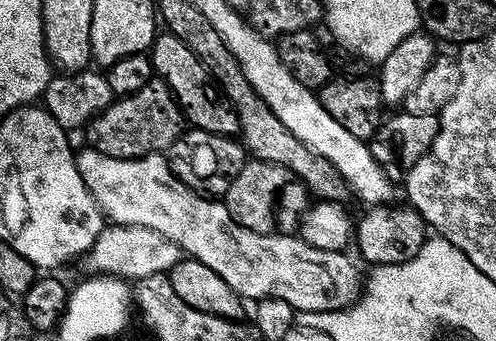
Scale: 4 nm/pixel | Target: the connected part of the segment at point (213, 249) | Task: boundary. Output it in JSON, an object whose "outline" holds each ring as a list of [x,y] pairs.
{"outline":[[[88,148],[78,149],[75,154],[79,176],[83,176],[83,184],[91,192],[93,199],[99,204],[102,214],[110,223],[119,226],[142,226],[151,228],[176,246],[190,258],[197,258],[211,272],[215,272],[242,299],[260,300],[262,298],[278,298],[287,300],[294,311],[302,310],[343,310],[353,305],[361,297],[363,274],[345,252],[323,252],[323,248],[311,248],[300,236],[293,234],[260,234],[243,228],[229,215],[224,201],[190,190],[171,172],[168,157],[160,153],[144,154],[141,158],[116,158],[103,156],[103,152]]]}

